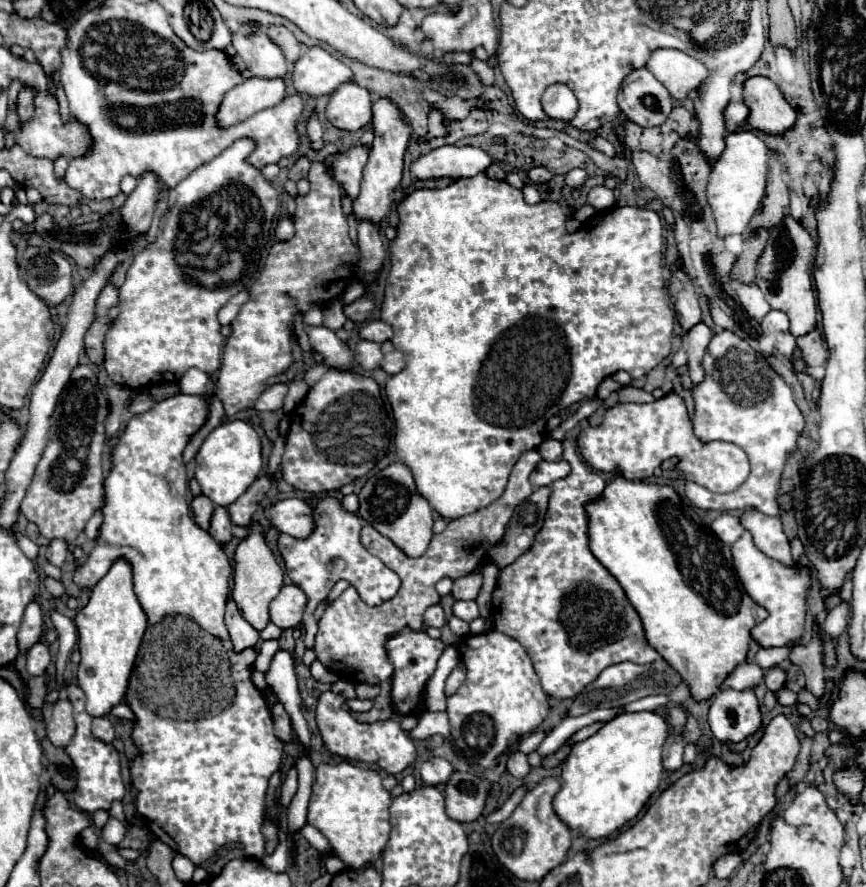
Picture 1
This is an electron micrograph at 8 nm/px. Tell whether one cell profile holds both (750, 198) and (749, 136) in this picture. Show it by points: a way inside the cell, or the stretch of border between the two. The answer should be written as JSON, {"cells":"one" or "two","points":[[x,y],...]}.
{"cells":"one","points":[[750,168]]}

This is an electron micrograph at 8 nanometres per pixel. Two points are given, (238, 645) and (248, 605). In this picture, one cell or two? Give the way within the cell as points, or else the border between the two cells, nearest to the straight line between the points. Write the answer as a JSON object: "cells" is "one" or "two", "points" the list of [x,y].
{"cells":"two","points":[[230,600],[236,603],[243,619],[260,632]]}

